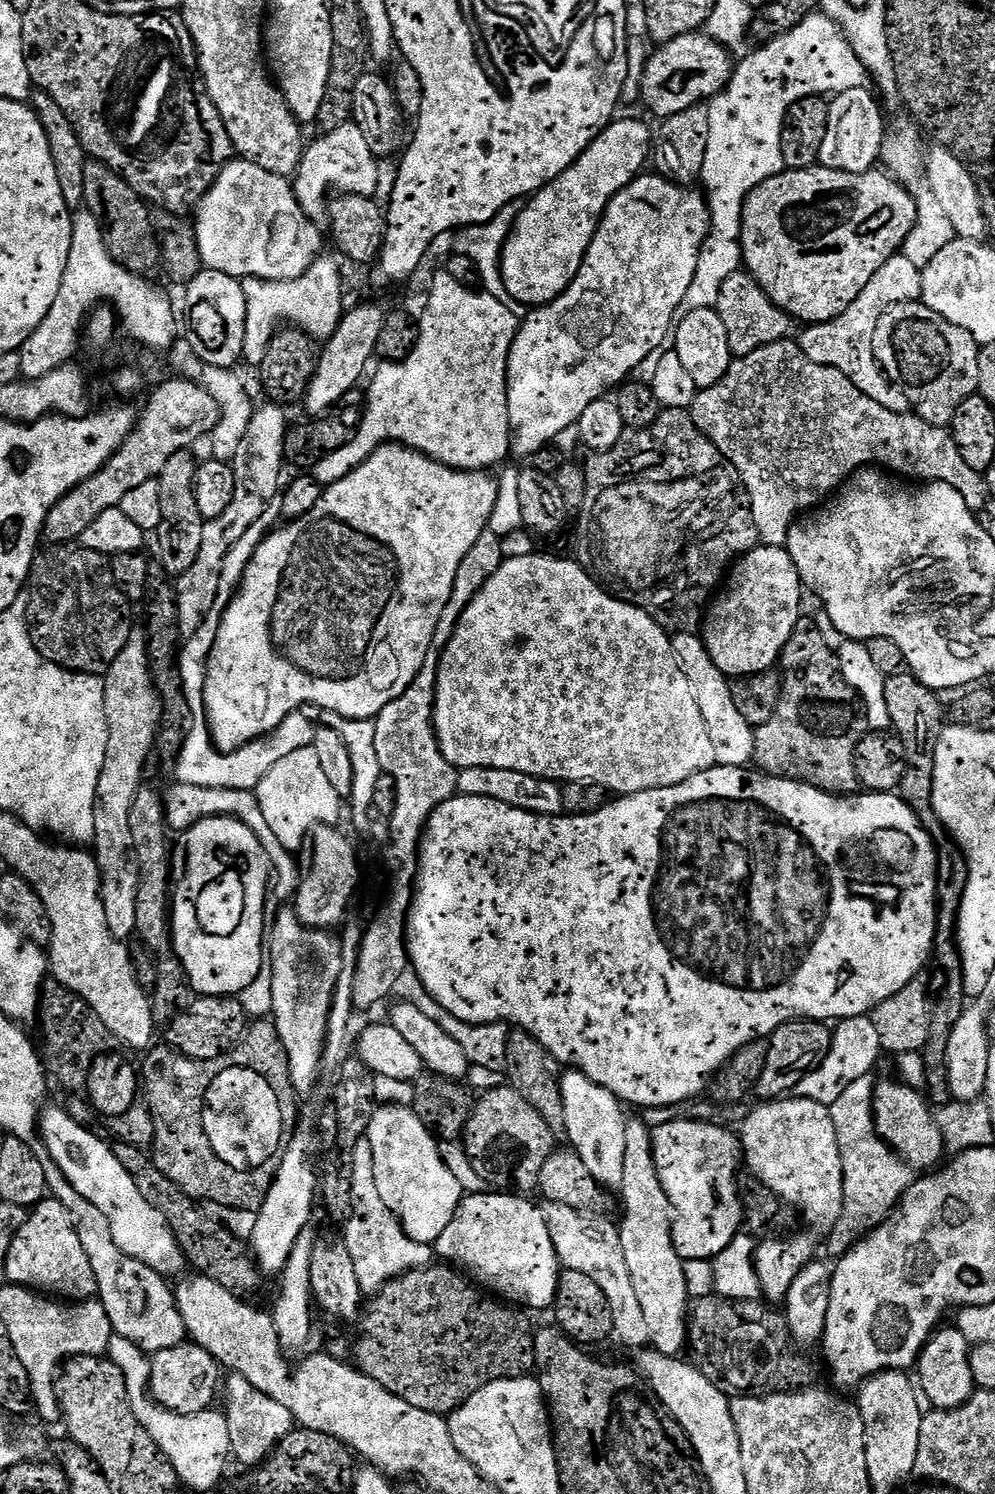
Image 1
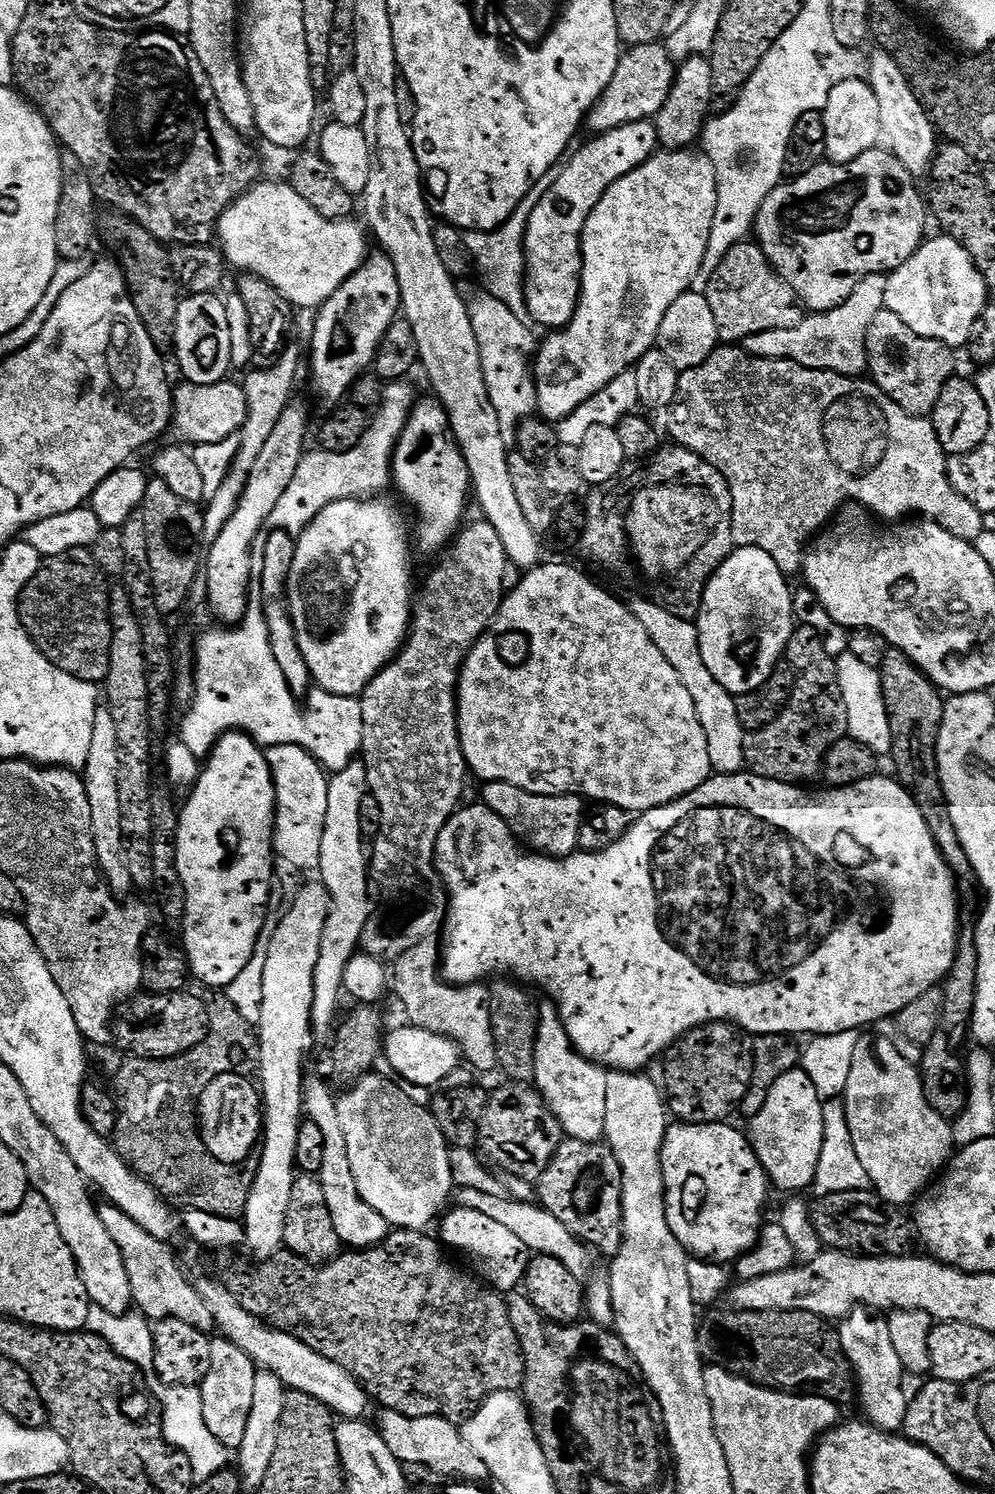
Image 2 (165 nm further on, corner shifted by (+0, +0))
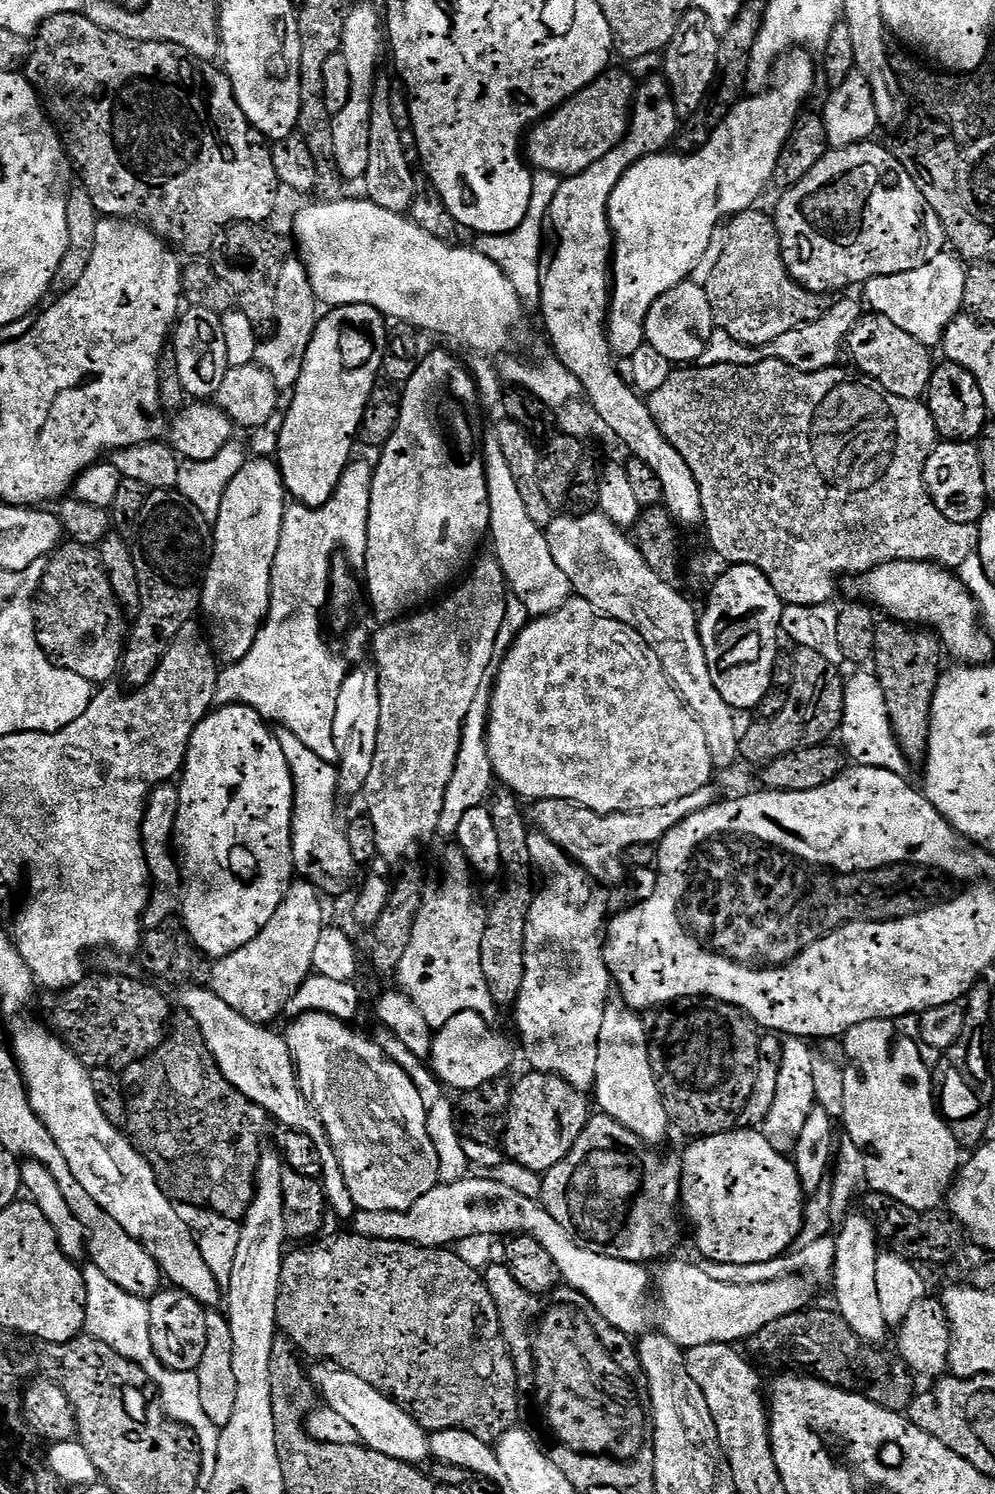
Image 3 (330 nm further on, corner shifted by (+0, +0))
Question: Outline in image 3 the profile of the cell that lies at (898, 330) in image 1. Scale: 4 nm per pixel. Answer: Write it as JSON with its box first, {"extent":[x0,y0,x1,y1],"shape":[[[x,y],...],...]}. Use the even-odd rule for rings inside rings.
{"extent":[846,314,934,400],"shape":[[[875,314],[861,315],[848,336],[846,345],[847,355],[852,355],[852,360],[863,375],[875,380],[881,388],[890,394],[898,394],[898,398],[920,400],[927,393],[928,383],[932,377],[934,367],[933,353],[914,334],[906,334],[890,318],[882,318]]]}

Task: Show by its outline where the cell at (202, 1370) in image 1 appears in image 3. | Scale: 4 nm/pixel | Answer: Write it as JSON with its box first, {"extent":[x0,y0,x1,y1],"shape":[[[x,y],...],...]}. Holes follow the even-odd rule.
{"extent":[150,1286,208,1372],"shape":[[[175,1286],[165,1287],[151,1297],[150,1310],[150,1342],[154,1346],[154,1354],[175,1372],[195,1372],[202,1362],[202,1354],[206,1354],[206,1318],[208,1312],[205,1305],[200,1304],[190,1294]]]}

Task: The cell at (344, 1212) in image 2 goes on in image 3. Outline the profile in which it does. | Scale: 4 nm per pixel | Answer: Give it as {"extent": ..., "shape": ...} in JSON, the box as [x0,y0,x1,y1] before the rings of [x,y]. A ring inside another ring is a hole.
{"extent":[179,987,358,1222],"shape":[[[210,987],[185,988],[179,993],[180,1004],[192,1015],[195,1027],[202,1034],[204,1045],[210,1049],[216,1065],[222,1074],[246,1098],[250,1098],[258,1106],[262,1106],[273,1121],[284,1126],[298,1126],[299,1131],[310,1134],[318,1146],[318,1154],[322,1154],[324,1175],[324,1198],[328,1202],[331,1215],[336,1215],[344,1222],[351,1221],[358,1209],[354,1198],[350,1198],[350,1190],[346,1190],[346,1178],[340,1169],[338,1158],[334,1154],[332,1144],[324,1124],[316,1116],[312,1105],[300,1088],[300,1080],[296,1076],[296,1061],[288,1048],[287,1039],[272,1028],[254,1021],[248,1021],[242,1014],[236,1013],[214,994]]]}

